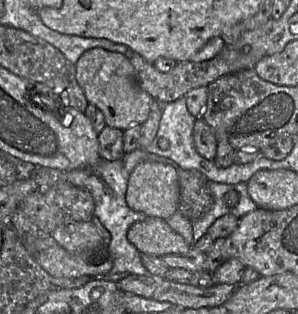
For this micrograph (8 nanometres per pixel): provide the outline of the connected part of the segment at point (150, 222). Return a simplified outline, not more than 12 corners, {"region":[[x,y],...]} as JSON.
{"region":[[166,220],[134,223],[127,238],[156,257],[192,248]]}

